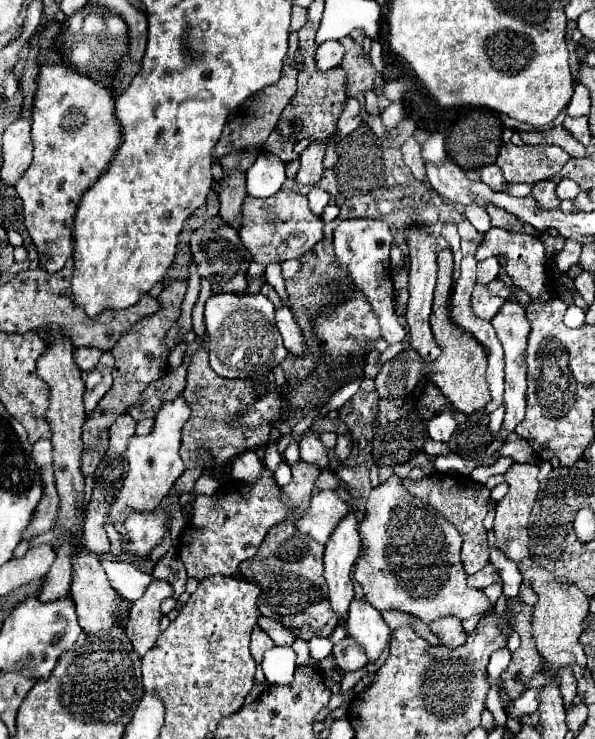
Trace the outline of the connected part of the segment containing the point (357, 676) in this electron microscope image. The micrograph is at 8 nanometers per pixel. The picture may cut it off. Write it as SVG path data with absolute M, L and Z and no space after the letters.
M365 667L361 670L343 673L343 679L340 682L341 692L347 692L349 690L353 690L355 685L361 680L364 676Z

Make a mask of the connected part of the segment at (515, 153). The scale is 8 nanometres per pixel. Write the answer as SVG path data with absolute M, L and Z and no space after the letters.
M507 142L499 150L497 166L511 184L539 182L559 174L569 158L571 156L559 146L515 146Z

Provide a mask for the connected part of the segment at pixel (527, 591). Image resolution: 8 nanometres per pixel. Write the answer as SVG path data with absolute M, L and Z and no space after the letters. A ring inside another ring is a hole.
M524 580L518 594L518 599L527 605L533 606L537 602L536 594L531 590L529 582Z

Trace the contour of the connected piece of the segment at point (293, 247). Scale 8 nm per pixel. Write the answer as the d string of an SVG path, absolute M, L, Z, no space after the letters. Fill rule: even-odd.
M279 190L269 198L247 196L243 202L243 220L239 236L243 246L251 252L253 260L267 266L271 262L283 262L301 258L317 242L323 240L323 222L307 206L307 196L293 190Z

